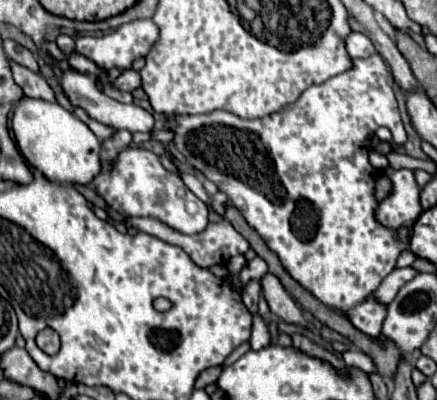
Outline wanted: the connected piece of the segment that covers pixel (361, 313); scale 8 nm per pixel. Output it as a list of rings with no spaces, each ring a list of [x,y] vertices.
[[[381,56],[351,58],[351,62],[353,66],[349,70],[325,80],[323,84],[309,86],[297,102],[263,118],[239,118],[225,110],[197,116],[173,114],[167,118],[165,128],[173,132],[173,144],[185,160],[227,194],[249,226],[279,256],[293,280],[331,308],[351,308],[351,314],[347,314],[351,324],[367,336],[377,338],[381,334],[385,308],[373,302],[373,290],[379,286],[379,280],[395,268],[395,260],[405,244],[401,244],[395,230],[375,222],[373,212],[377,200],[373,196],[373,174],[377,174],[377,170],[367,162],[371,150],[369,136],[379,126],[387,126],[395,142],[407,142],[407,134]]]

